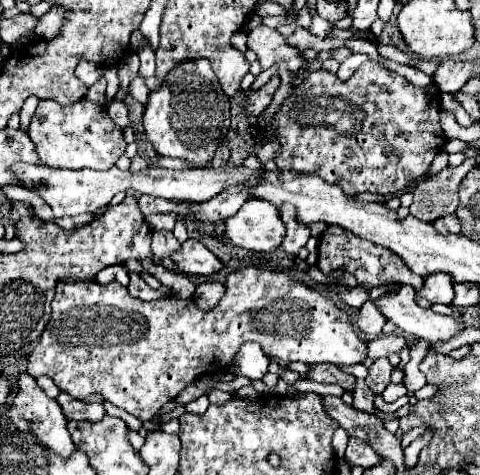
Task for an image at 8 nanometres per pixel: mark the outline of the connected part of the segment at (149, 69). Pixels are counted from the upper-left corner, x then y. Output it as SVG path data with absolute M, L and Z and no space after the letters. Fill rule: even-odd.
M150 45L142 47L138 51L138 57L140 57L140 75L146 79L146 77L152 77L156 73L156 56L155 51L152 51Z

